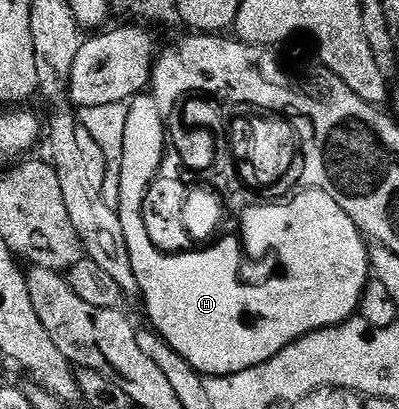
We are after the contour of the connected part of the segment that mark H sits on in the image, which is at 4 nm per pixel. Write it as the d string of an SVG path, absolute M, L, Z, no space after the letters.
M310 189L300 190L298 194L286 201L271 201L263 206L267 207L250 208L248 206L244 210L245 225L241 236L243 249L233 249L233 245L225 243L223 247L216 250L188 249L177 257L165 257L156 253L154 249L153 255L147 255L147 257L141 251L129 251L129 257L133 261L133 273L137 277L139 295L141 300L143 299L144 305L147 306L148 317L151 318L150 326L158 331L159 336L174 351L181 353L181 357L185 357L185 361L189 361L189 365L193 365L193 369L204 377L236 375L245 369L253 369L257 365L268 363L274 355L281 353L281 349L295 343L301 336L308 335L310 331L320 331L322 327L335 327L339 323L344 323L359 310L361 293L369 278L369 247L365 242L363 232L349 217L349 213L345 213L345 209L341 209L341 205L337 205L337 201L333 201L333 197L329 197L323 191Z

